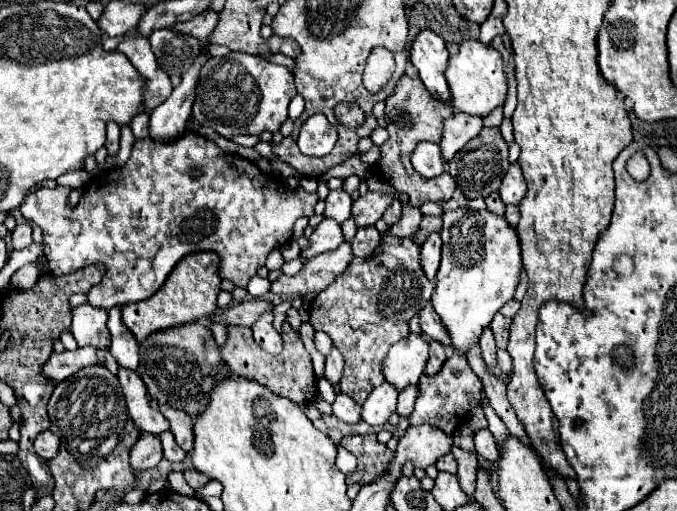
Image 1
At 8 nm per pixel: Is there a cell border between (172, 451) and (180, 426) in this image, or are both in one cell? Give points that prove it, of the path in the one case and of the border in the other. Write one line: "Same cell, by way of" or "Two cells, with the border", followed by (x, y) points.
Two cells, with the border (170, 430), (171, 433), (173, 433), (173, 435), (175, 436), (176, 442), (188, 454)

